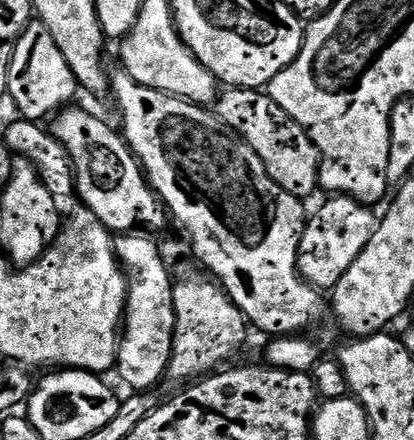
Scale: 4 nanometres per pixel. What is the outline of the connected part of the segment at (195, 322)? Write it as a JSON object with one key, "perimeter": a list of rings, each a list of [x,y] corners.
{"perimeter":[[[194,268],[184,269],[179,276],[177,273],[174,280],[174,349],[166,367],[169,379],[185,382],[221,369],[227,363],[225,360],[245,342],[248,329],[246,315],[231,302],[222,285],[205,271]]]}

